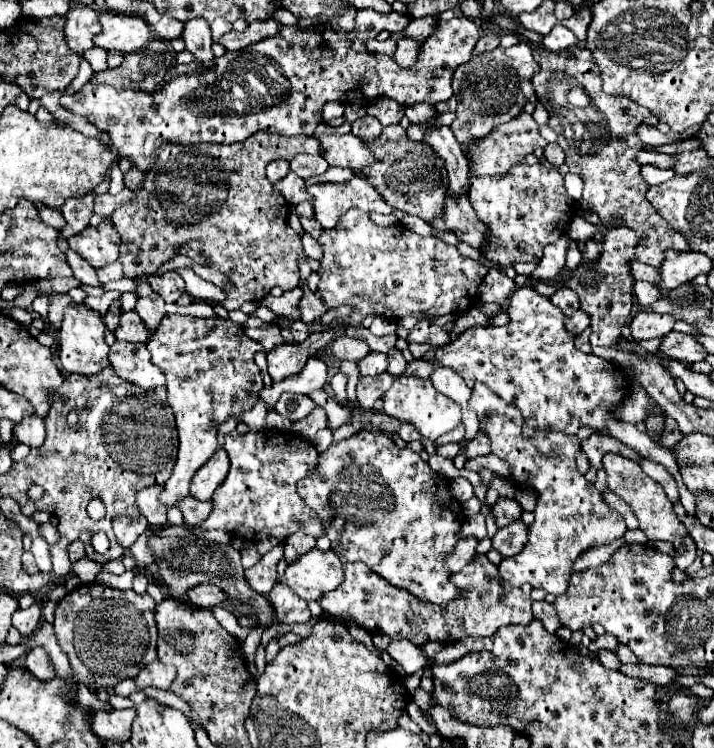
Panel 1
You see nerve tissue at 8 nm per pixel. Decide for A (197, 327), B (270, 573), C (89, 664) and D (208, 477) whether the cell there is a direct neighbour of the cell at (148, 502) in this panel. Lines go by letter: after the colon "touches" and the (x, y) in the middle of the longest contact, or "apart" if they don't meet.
A: touches (159, 500)
B: apart
C: apart
D: apart

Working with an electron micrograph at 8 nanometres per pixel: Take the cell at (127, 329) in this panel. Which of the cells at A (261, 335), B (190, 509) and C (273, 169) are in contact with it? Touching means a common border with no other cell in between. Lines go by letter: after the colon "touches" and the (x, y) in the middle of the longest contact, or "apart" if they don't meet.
A: apart
B: apart
C: apart

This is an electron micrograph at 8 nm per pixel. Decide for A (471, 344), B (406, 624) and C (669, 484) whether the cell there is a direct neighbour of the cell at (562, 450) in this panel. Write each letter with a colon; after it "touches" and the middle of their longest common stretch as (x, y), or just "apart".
A: touches (520, 413)
B: touches (510, 582)
C: apart

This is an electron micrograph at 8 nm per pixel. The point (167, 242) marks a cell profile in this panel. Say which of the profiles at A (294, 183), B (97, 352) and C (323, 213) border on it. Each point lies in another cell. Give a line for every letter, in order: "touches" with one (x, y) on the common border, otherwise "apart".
A: touches (281, 195)
B: apart
C: apart

